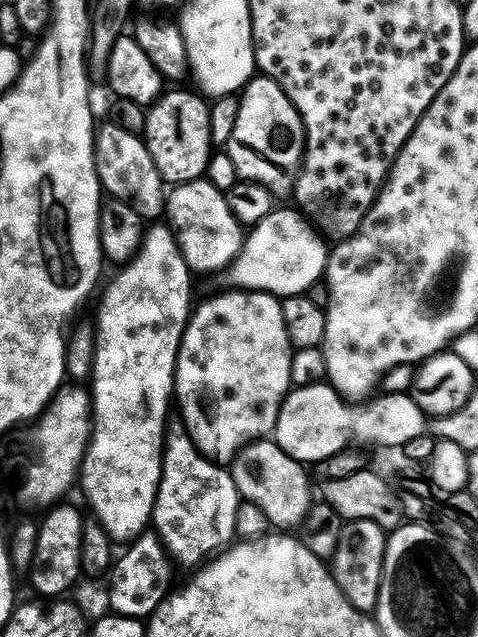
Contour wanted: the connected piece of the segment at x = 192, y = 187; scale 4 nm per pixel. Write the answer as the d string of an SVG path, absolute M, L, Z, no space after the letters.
M207 178L181 182L172 196L167 196L168 215L173 219L175 234L178 236L180 254L188 262L188 269L193 273L210 271L231 264L236 258L246 231L236 219L228 205L225 192L220 191Z

